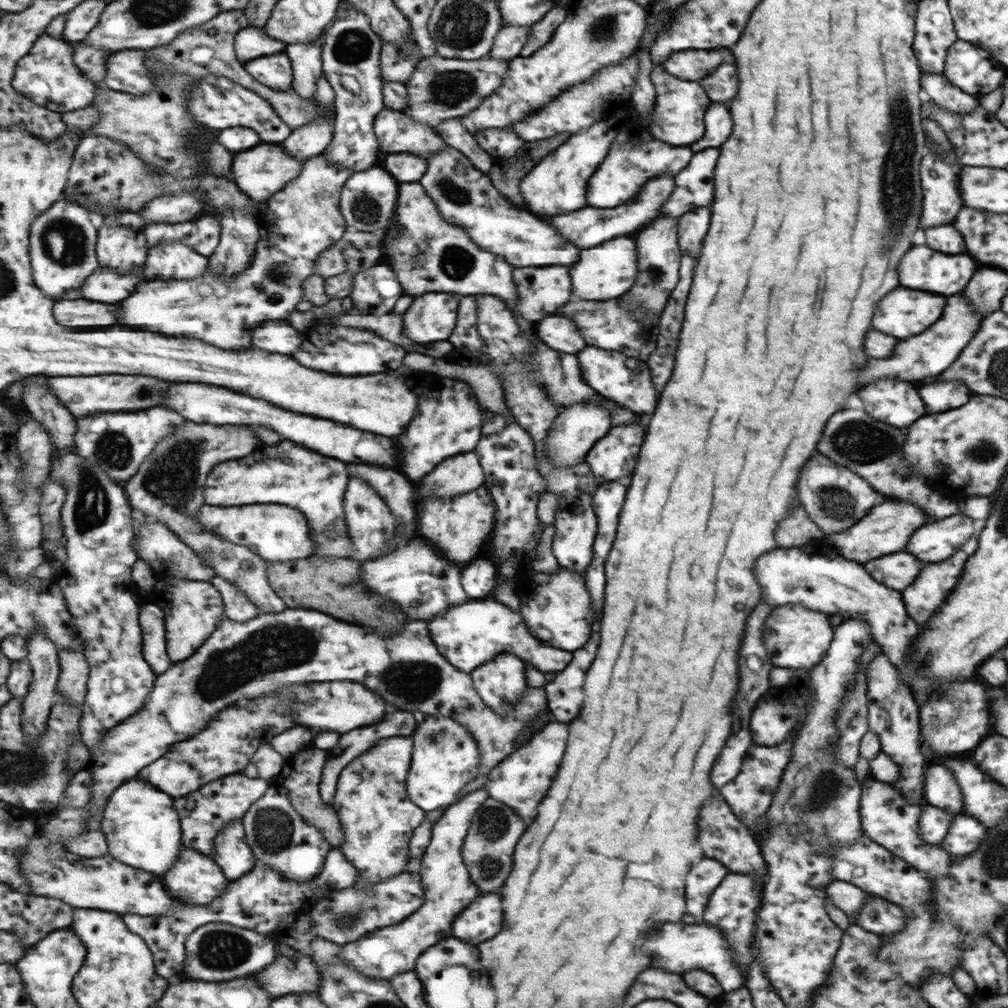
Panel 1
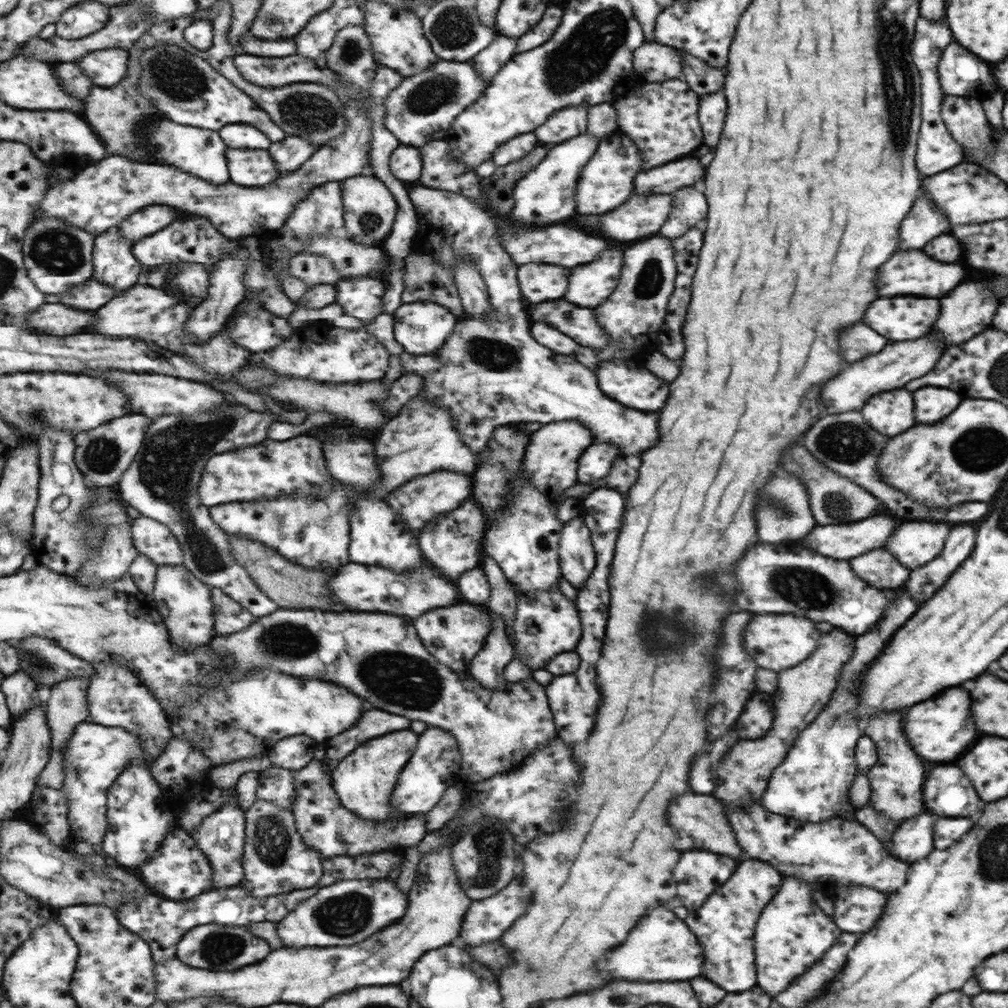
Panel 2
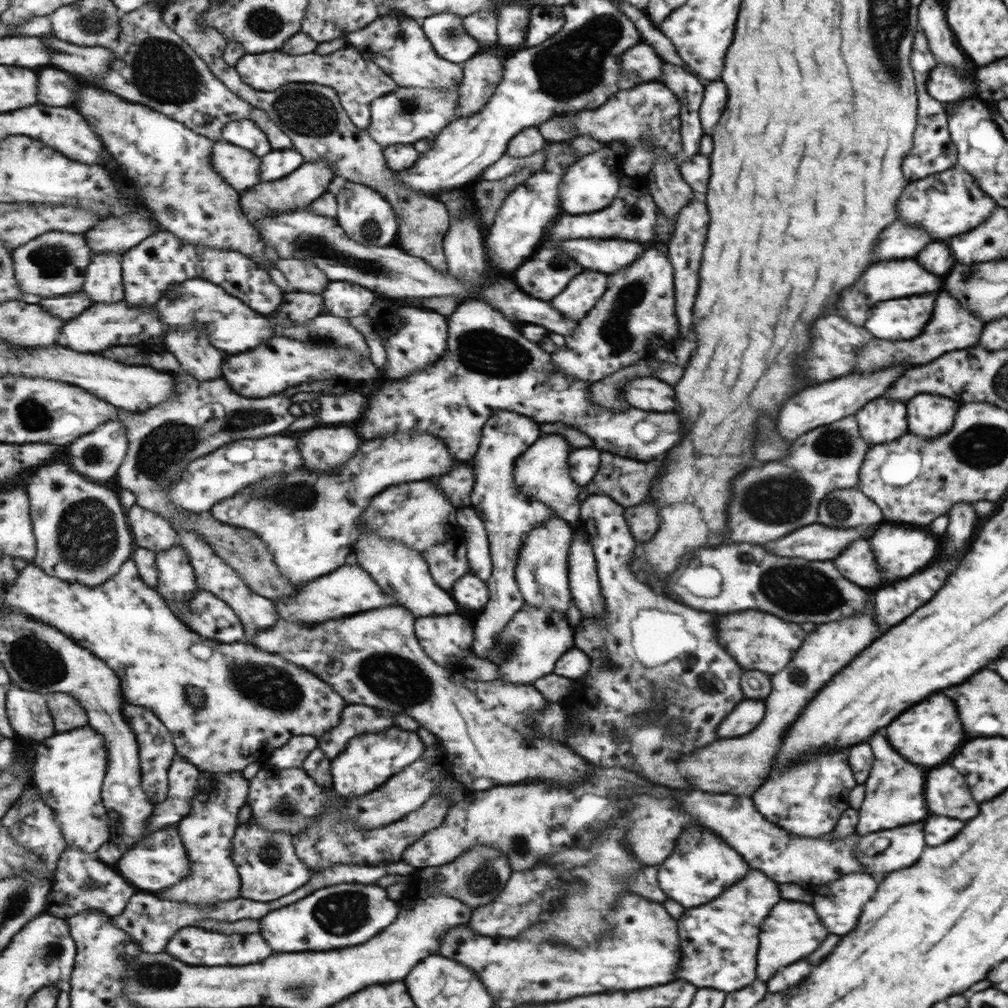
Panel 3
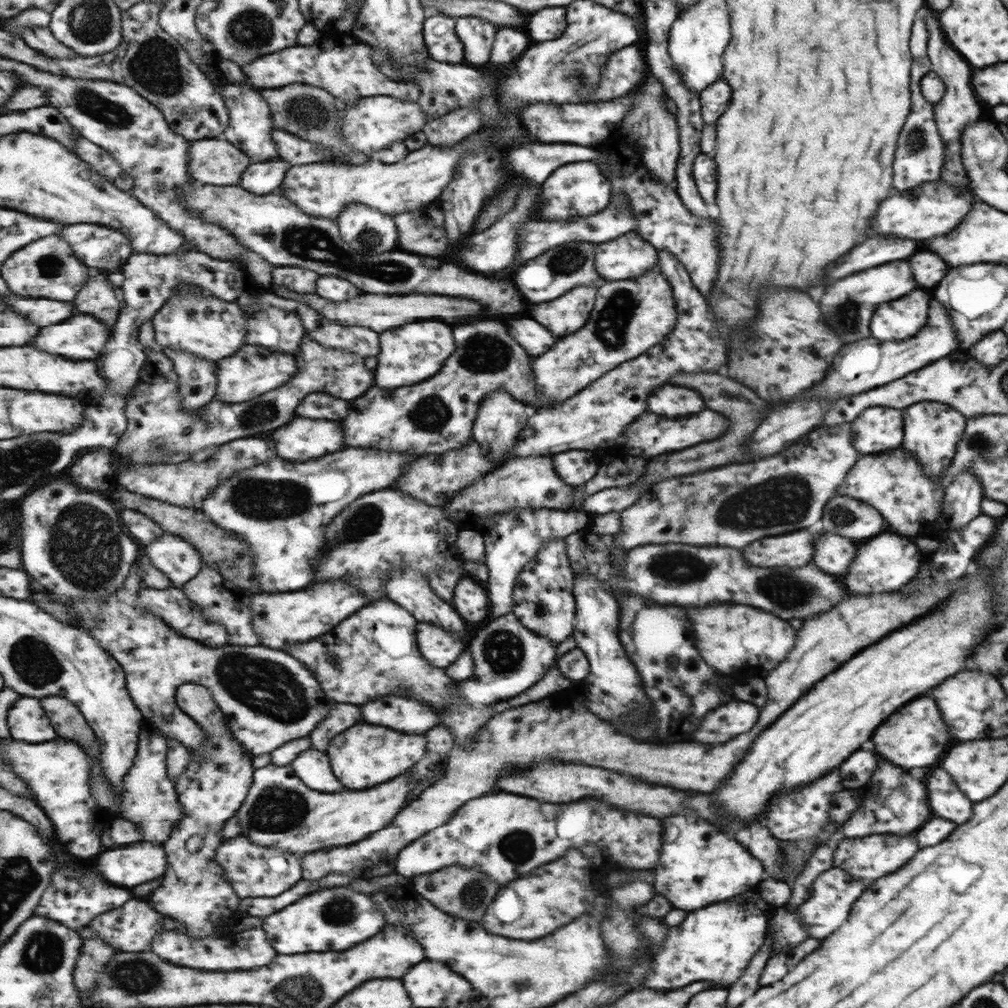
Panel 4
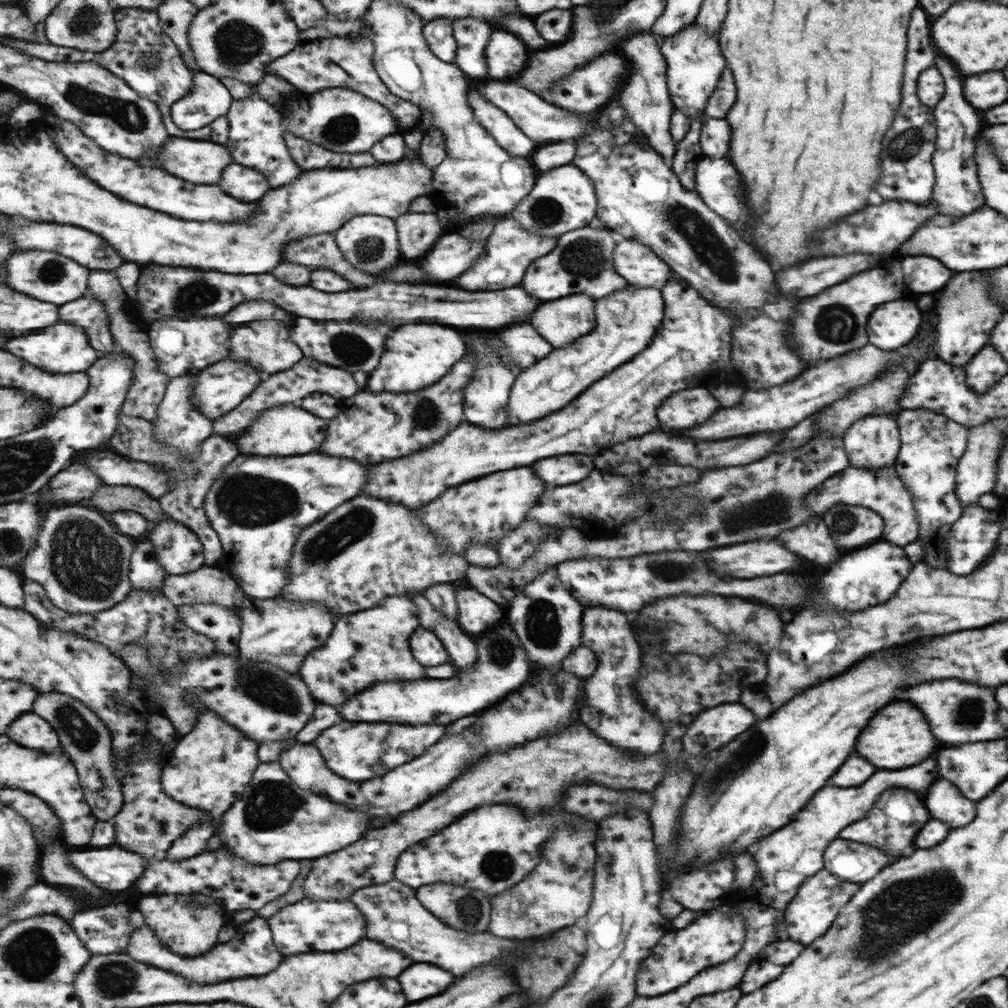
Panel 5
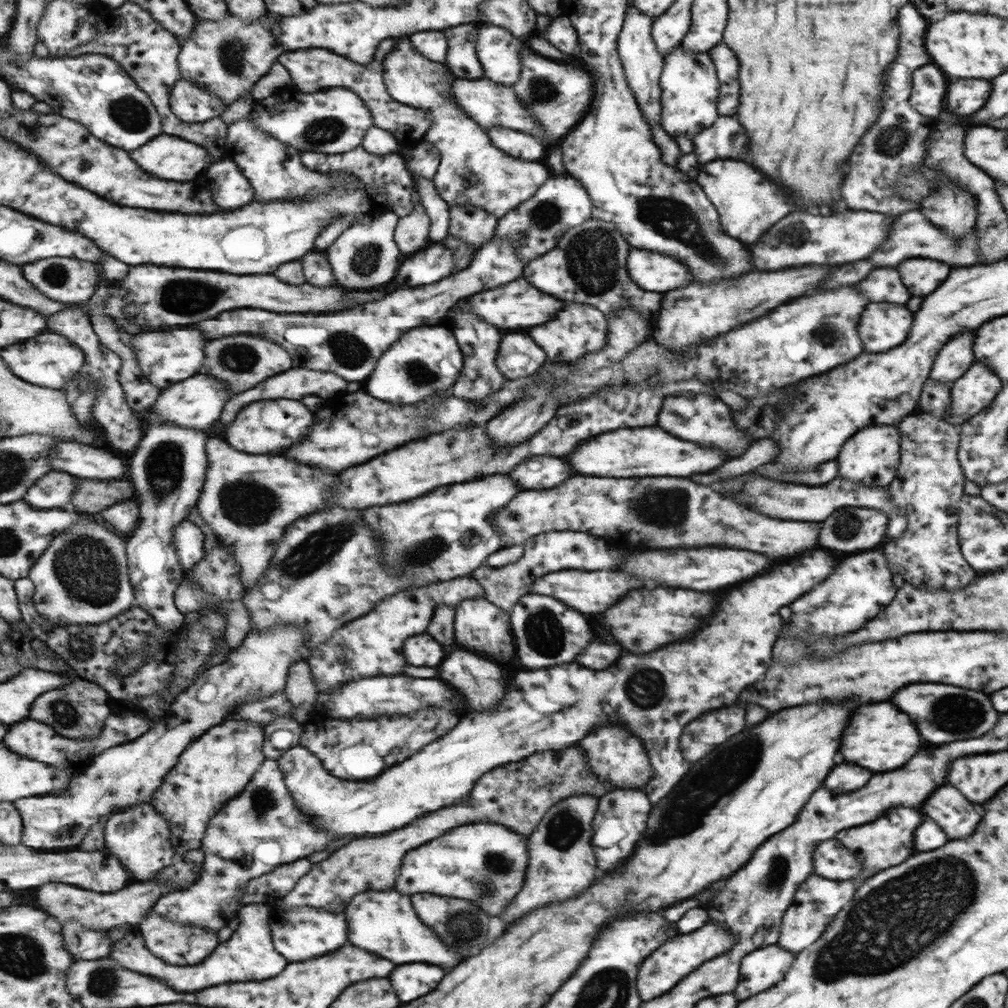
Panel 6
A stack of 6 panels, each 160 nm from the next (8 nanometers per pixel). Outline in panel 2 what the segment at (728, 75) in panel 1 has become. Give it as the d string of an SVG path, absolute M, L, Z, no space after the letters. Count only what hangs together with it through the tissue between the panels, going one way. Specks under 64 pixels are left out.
M676 49L681 59L681 79L699 96L722 90L723 72L705 64L696 56Z

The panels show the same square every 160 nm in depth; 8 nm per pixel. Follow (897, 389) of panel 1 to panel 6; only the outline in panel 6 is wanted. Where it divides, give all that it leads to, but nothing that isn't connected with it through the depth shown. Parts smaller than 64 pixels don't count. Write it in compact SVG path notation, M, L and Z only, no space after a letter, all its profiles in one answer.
M870 425L849 438L835 459L841 478L865 487L886 487L899 470L900 432L892 425Z

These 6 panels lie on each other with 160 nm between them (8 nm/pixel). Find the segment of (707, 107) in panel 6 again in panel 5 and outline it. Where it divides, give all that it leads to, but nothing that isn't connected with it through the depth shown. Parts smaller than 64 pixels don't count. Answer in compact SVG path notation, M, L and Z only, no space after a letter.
M693 22L675 35L661 39L659 47L667 62L668 88L674 110L682 112L688 119L705 115L708 99L727 66L719 50L716 32L708 32L708 29Z

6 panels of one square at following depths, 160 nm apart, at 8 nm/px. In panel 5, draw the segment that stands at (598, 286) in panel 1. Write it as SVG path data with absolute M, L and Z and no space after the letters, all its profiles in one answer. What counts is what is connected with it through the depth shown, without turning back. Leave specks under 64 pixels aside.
M583 294L565 296L559 302L545 302L537 312L533 312L529 324L533 324L533 328L537 328L553 348L563 348L595 328L593 302Z

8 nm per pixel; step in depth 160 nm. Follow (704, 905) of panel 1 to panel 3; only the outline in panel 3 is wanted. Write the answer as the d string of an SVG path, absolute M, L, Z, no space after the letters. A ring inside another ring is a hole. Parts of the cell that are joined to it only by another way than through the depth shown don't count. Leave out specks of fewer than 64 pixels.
M689 828L685 830L673 846L673 852L657 866L657 884L663 894L675 900L683 909L701 907L739 882L750 871L751 866L731 846L710 830ZM699 904L699 906L697 906Z

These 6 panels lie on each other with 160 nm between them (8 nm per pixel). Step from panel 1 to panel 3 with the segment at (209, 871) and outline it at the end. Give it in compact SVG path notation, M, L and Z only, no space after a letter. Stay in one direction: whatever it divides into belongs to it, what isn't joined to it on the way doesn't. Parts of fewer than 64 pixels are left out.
M166 829L150 833L141 842L137 843L137 848L131 848L124 853L118 853L120 857L117 862L117 870L129 880L129 883L139 886L141 890L163 890L171 888L178 882L188 879L191 874L190 860L187 849L180 834L174 835Z

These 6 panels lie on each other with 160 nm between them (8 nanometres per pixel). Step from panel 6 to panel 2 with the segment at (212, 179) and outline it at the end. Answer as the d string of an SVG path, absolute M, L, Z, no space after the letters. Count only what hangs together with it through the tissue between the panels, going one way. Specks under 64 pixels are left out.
M288 136L284 141L272 144L269 152L273 152L273 160L280 172L299 170L317 152L312 140L303 136Z

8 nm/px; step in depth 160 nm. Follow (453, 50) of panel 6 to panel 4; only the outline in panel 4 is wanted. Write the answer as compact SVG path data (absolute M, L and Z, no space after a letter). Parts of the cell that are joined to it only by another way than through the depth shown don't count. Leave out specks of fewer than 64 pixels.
M457 17L455 19L456 35L464 45L463 64L481 68L487 64L489 53L496 33L496 25L477 17Z

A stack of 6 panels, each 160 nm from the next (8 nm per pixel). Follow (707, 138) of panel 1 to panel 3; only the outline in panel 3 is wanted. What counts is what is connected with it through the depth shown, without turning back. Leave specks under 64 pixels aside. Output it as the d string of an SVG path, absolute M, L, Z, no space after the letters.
M711 81L704 85L698 117L705 135L711 136L715 130L727 102L727 92L727 86L720 81Z

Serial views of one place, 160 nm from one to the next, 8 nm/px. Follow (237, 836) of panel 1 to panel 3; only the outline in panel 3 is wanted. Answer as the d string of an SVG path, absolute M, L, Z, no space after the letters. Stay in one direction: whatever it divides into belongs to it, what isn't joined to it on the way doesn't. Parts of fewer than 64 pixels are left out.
M202 771L197 787L198 793L193 796L191 812L178 823L178 834L183 839L190 860L191 874L188 879L178 882L175 888L167 888L161 892L163 898L175 902L189 902L189 905L211 909L217 904L240 898L242 878L239 868L232 859L232 848L235 843L236 830L240 827L240 812L248 804L250 780L244 777L242 771L230 773L208 773Z

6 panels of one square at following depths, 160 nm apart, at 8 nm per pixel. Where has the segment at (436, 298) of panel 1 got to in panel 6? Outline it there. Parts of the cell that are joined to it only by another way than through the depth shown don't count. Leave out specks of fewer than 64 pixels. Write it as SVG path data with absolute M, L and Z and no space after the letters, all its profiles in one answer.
M421 326L409 330L389 348L367 382L367 392L393 404L416 404L441 390L448 392L461 372L461 352L453 334L441 326Z

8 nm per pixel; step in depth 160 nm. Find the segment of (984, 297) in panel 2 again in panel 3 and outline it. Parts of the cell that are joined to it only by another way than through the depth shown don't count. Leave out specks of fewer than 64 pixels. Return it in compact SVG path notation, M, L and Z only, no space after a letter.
M943 294L937 296L937 312L933 312L932 318L929 319L929 328L925 328L925 334L917 336L917 340L907 340L907 342L873 340L873 348L865 348L865 352L861 352L861 360L857 360L857 368L853 368L853 372L873 372L889 364L913 364L919 367L931 363L931 360L935 360L945 352L972 347L979 340L982 330L983 324L980 318L959 308L957 300Z

